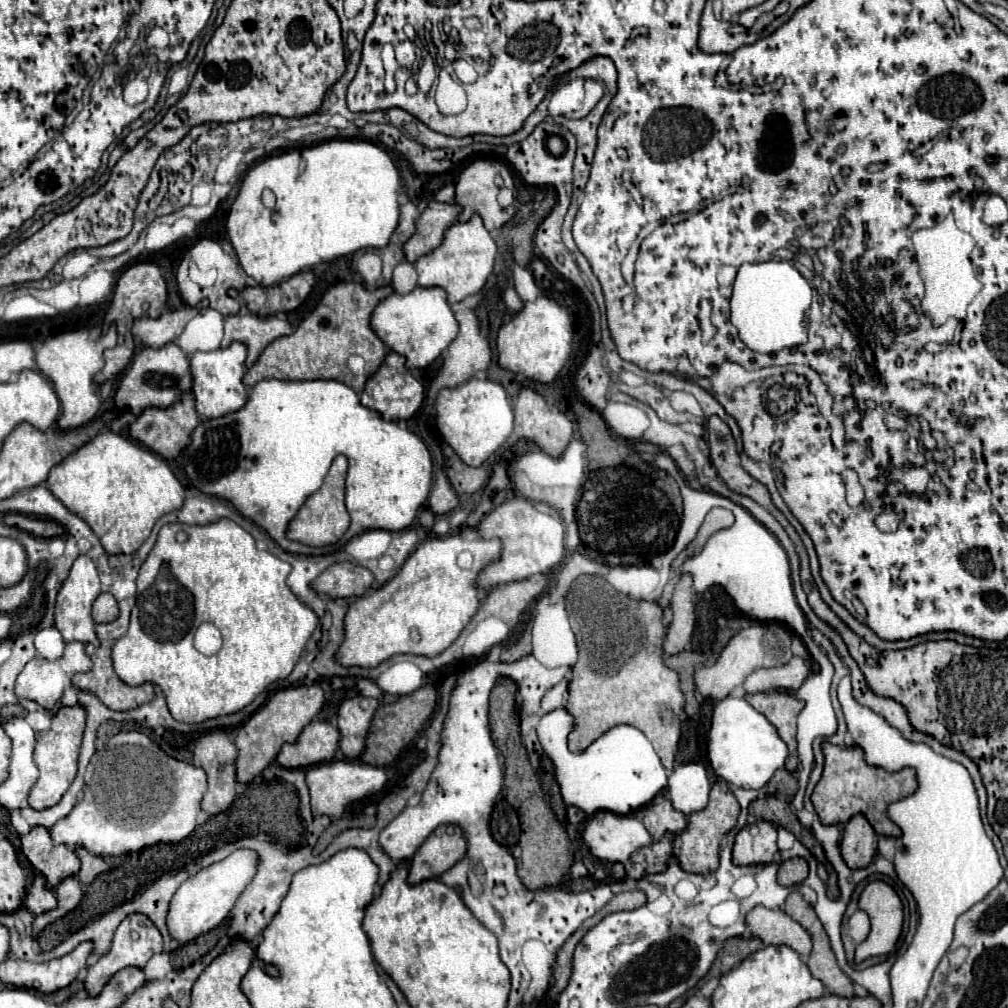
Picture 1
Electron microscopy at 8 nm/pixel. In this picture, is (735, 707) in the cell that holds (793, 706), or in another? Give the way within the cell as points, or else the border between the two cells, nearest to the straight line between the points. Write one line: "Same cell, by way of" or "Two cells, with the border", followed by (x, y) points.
Two cells, with the border (743, 695), (744, 699), (757, 712), (763, 714), (775, 726), (781, 740), (787, 745), (788, 758), (784, 767)

